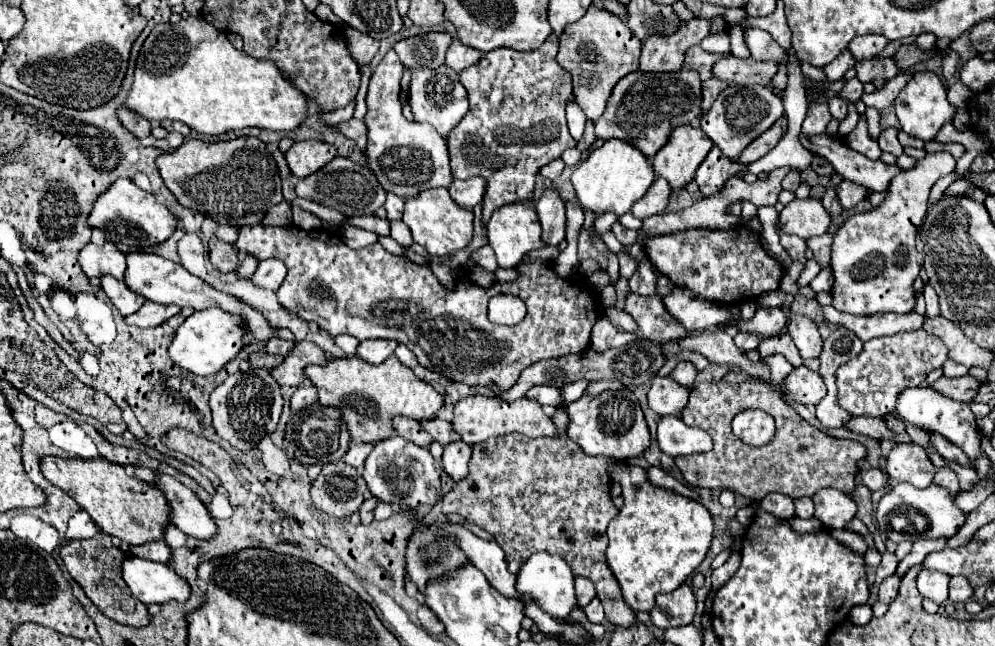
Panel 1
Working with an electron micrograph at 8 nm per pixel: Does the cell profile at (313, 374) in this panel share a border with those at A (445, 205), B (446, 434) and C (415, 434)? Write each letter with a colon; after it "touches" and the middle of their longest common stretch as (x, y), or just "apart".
A: apart
B: touches (427, 419)
C: touches (401, 416)

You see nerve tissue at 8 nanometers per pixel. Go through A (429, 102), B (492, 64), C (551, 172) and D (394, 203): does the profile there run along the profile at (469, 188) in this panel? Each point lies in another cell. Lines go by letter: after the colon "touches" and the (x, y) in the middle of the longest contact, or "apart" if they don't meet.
A: apart
B: touches (475, 177)
C: apart
D: apart

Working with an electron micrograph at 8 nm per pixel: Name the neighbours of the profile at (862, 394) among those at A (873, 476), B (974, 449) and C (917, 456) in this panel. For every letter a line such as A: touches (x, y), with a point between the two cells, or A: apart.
A: apart
B: touches (901, 391)
C: apart

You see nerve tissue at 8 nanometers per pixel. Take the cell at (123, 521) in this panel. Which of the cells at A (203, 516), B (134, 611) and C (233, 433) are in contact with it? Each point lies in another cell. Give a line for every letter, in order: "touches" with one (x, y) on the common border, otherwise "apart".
A: touches (165, 498)
B: touches (106, 533)
C: apart

